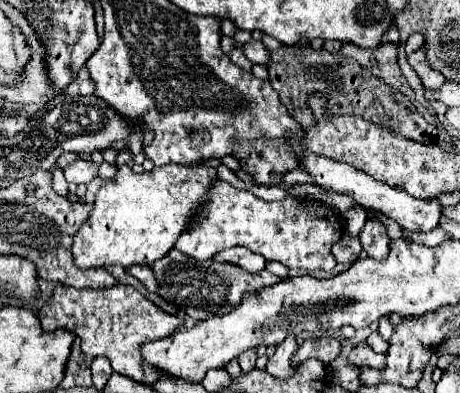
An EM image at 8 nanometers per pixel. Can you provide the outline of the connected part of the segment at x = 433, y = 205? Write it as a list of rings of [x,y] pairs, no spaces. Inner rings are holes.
[[[309,149],[305,151],[305,157],[299,159],[299,165],[307,167],[307,171],[317,181],[317,185],[321,185],[325,189],[331,189],[335,193],[349,195],[361,207],[369,207],[369,209],[385,213],[395,223],[399,223],[403,229],[409,229],[409,231],[415,231],[415,233],[429,233],[429,231],[433,231],[439,225],[441,203],[437,199],[427,199],[427,201],[415,199],[409,193],[405,193],[401,189],[395,189],[395,187],[389,187],[389,185],[385,185],[385,183],[369,177],[367,173],[363,173],[359,169],[353,169],[347,163],[339,163],[339,161],[333,161],[333,159],[327,159],[327,157],[313,155]]]

